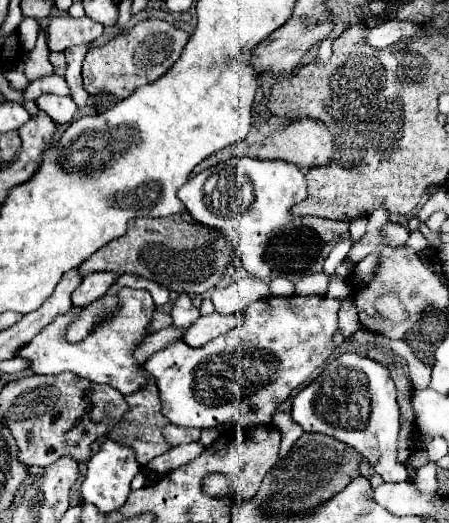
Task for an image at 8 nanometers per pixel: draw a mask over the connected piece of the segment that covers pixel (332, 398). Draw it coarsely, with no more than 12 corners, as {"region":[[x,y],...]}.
{"region":[[337,356],[293,398],[305,432],[355,448],[385,482],[399,406],[383,364]]}

